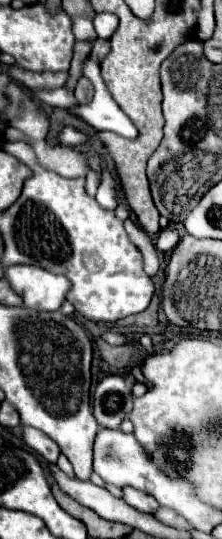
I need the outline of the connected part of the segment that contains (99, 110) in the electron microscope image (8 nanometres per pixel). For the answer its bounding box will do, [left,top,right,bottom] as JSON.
[70,60,138,138]

